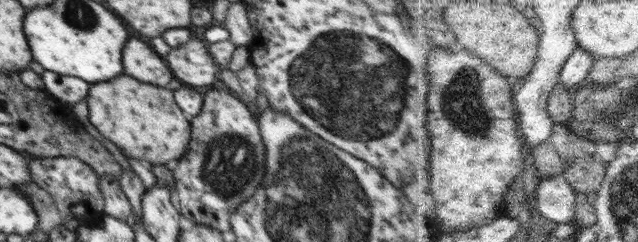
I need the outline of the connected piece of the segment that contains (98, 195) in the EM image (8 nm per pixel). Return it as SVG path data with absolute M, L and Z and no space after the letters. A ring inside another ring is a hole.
M28 156L27 163L29 164L31 180L46 190L48 194L51 194L63 222L69 220L88 222L90 218L76 218L76 216L84 216L86 212L102 212L105 210L104 195L99 187L100 177L90 165L82 162L79 158L72 156L50 158Z

